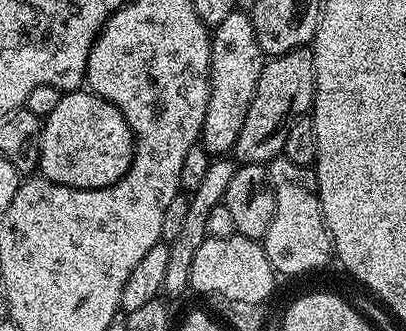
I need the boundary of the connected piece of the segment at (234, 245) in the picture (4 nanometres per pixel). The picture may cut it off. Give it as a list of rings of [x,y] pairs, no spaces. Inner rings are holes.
[[[209,237],[195,251],[189,268],[189,289],[192,292],[207,293],[210,298],[239,300],[242,303],[261,305],[273,293],[275,270],[265,254],[261,241],[246,237]]]

